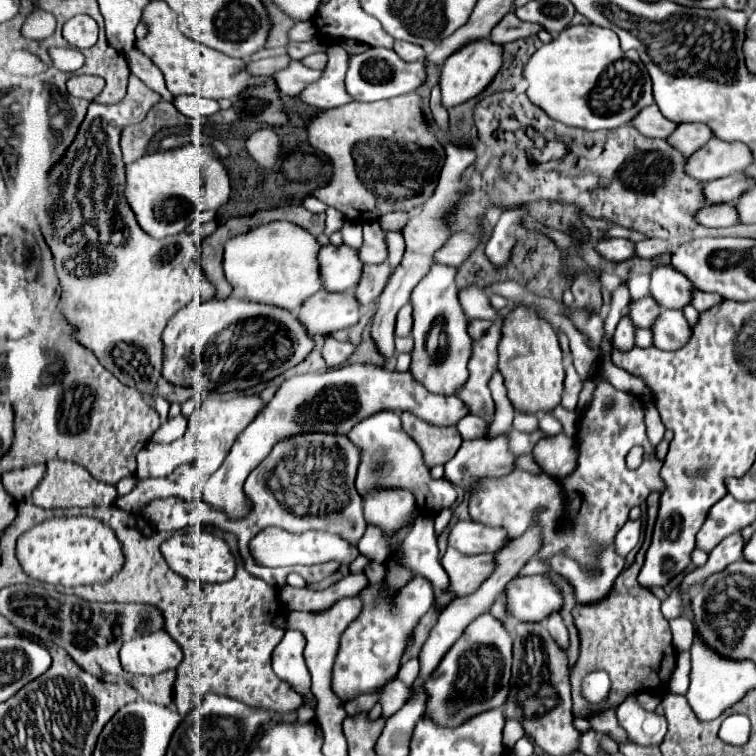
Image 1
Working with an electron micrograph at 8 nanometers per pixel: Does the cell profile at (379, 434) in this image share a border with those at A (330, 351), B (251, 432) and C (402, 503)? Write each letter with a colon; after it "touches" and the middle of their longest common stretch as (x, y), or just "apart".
A: apart
B: touches (371, 415)
C: touches (393, 487)

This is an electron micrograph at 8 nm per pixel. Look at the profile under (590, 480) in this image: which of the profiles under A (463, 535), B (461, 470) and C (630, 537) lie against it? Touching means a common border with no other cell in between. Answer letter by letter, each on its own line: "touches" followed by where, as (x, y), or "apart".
A: touches (492, 526)
B: touches (489, 476)
C: touches (618, 531)

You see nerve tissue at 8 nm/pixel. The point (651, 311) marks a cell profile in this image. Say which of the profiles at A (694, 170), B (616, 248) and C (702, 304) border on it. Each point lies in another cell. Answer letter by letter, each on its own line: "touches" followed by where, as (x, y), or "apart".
A: apart
B: apart
C: apart

